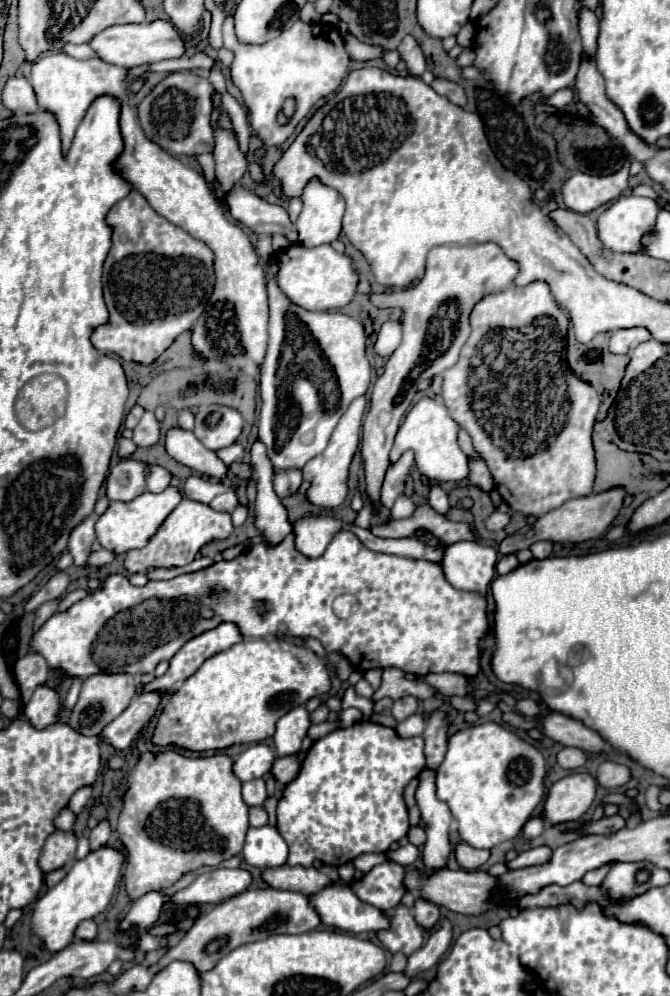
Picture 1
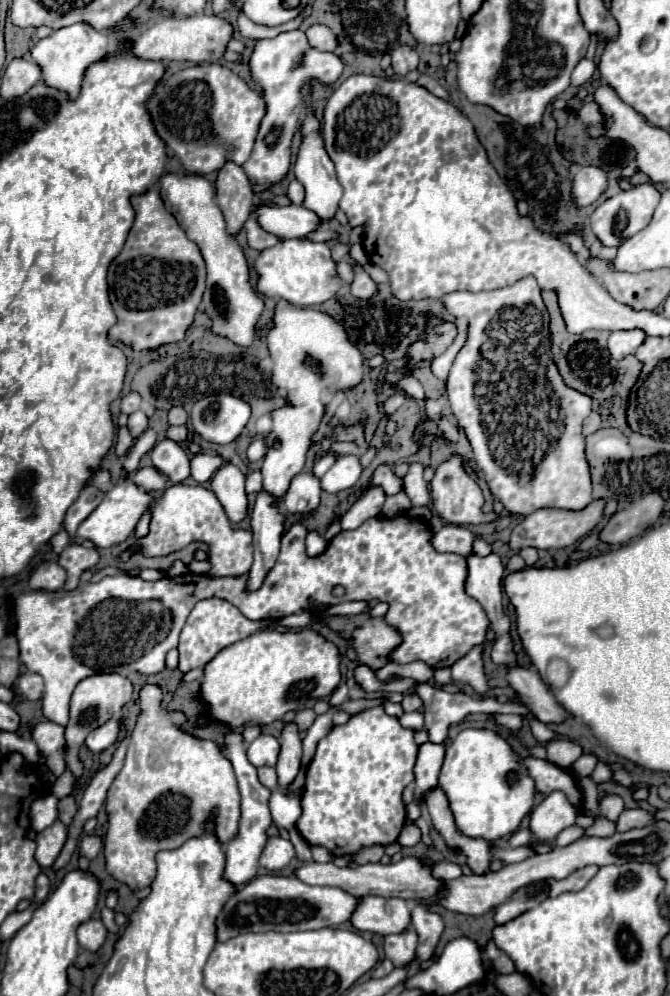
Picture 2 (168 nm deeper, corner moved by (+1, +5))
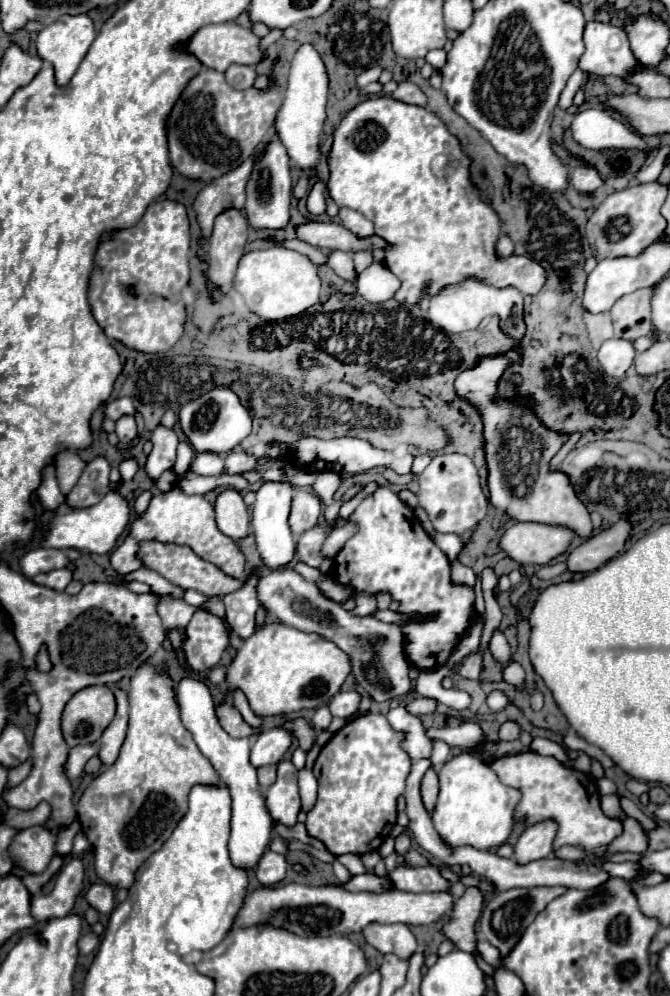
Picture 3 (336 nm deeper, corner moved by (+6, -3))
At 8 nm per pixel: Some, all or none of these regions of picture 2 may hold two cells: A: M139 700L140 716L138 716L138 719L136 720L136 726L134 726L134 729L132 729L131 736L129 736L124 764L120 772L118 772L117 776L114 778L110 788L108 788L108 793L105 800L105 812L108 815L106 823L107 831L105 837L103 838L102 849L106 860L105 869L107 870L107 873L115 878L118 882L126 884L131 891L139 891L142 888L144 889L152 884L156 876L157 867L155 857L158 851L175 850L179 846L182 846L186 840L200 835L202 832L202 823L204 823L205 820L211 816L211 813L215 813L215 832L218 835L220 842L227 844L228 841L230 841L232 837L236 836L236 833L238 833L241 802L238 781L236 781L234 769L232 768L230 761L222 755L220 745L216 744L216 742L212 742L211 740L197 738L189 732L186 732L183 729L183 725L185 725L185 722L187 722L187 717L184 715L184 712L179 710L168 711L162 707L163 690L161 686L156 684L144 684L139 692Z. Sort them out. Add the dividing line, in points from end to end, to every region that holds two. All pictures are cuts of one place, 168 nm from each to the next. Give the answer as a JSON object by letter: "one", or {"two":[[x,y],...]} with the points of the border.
{"A":"one"}

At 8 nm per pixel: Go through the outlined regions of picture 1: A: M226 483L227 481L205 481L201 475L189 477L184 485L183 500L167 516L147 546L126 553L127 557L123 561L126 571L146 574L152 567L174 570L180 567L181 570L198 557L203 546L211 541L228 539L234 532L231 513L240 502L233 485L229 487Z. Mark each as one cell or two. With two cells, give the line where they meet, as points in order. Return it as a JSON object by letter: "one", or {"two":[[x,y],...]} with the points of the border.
{"A":{"two":[[184,496],[207,504],[230,514]]}}

